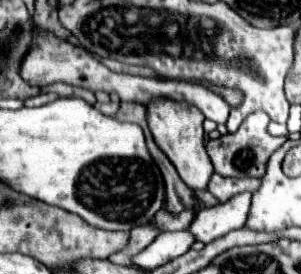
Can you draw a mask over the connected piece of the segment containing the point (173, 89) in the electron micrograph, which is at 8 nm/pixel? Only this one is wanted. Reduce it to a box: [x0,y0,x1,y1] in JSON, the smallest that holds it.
[20,26,230,124]

